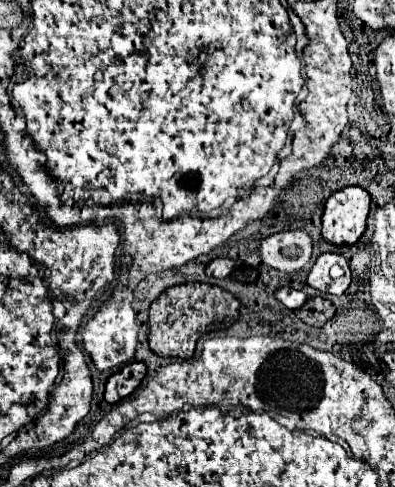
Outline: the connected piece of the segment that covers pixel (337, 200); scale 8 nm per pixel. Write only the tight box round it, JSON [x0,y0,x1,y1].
[322,187,370,245]

